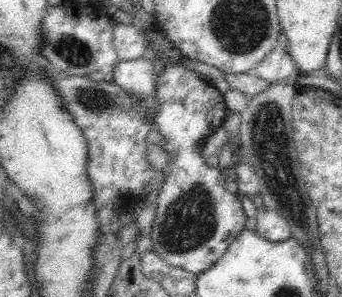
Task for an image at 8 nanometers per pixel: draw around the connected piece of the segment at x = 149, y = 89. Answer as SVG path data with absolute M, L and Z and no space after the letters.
M139 58L133 61L119 61L111 68L113 81L127 90L127 93L140 97L143 105L152 107L156 93L157 73L160 71L151 59Z

